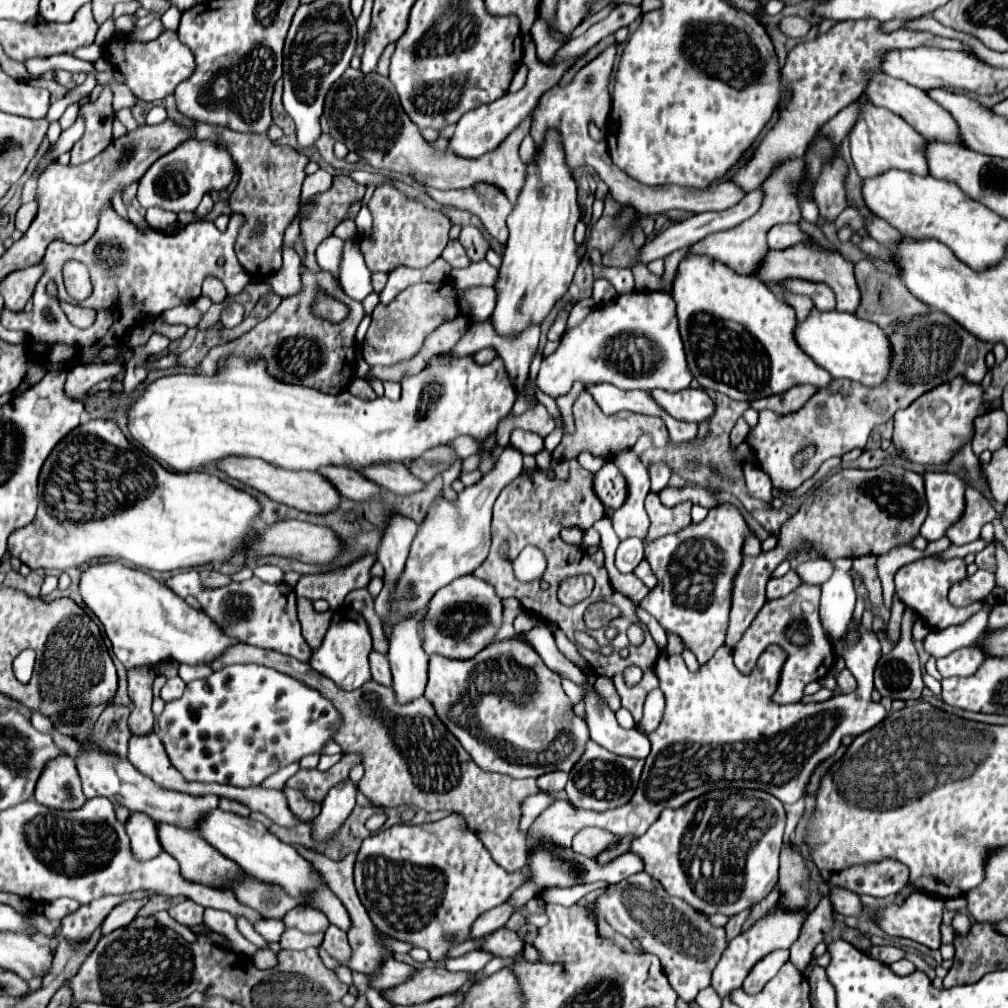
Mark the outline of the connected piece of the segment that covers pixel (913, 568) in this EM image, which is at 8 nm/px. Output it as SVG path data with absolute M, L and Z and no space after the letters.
M927 556L927 558L915 560L911 564L905 564L897 570L897 576L895 576L897 596L905 602L905 606L913 608L919 616L923 616L931 628L947 628L947 626L963 624L965 620L969 620L973 614L977 614L985 606L983 600L977 600L965 608L955 608L947 600L949 588L965 578L967 578L967 570L965 570L965 562L961 558L951 558L945 562L939 562L933 556Z

